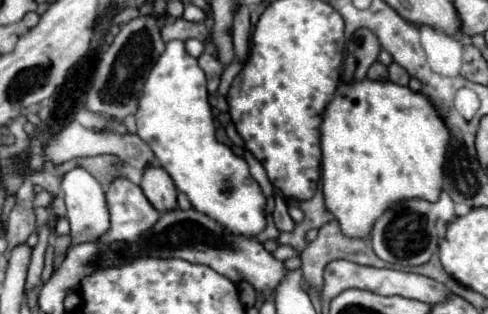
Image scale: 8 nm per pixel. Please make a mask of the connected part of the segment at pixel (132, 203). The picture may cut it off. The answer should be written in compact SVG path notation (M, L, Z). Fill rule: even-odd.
M116 177L106 191L106 205L110 211L110 229L98 241L136 241L144 229L150 229L160 213L146 199L142 189L126 177Z

